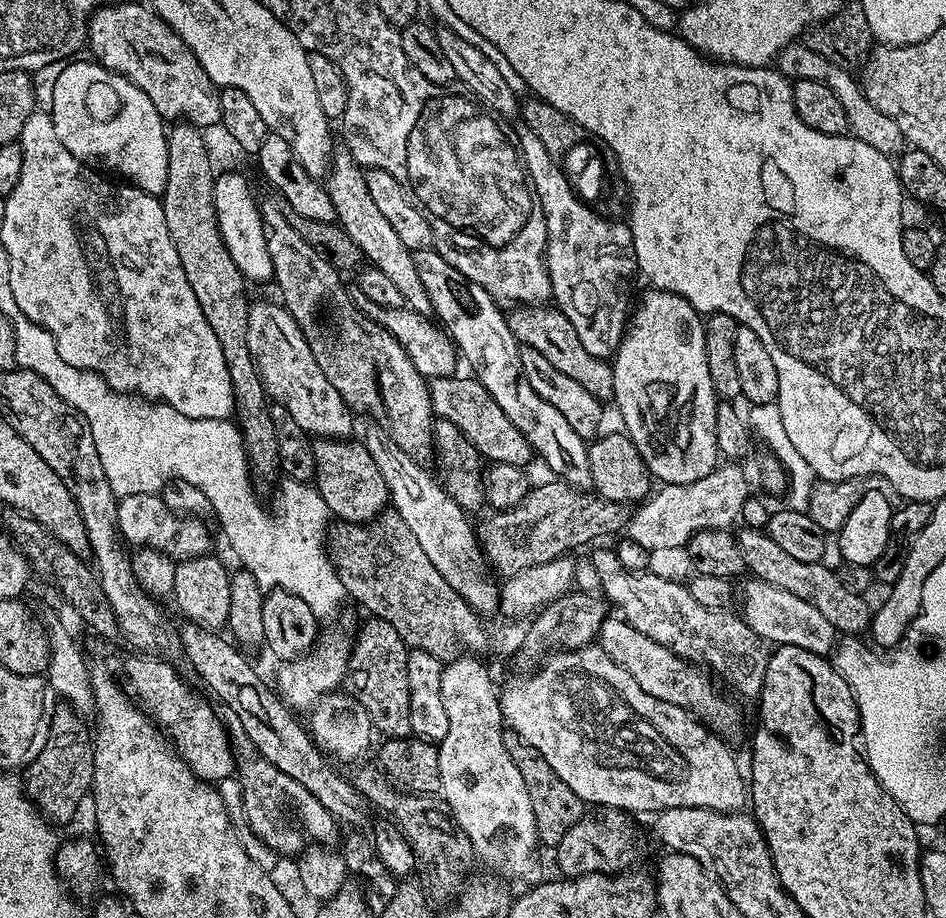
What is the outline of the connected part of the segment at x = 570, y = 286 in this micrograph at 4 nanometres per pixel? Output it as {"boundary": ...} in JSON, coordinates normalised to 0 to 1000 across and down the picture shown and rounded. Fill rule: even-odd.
{"boundary":[[[553,133],[547,136],[543,151],[552,167],[554,186],[558,190],[558,199],[562,202],[564,217],[573,220],[573,233],[579,256],[579,266],[575,269],[575,289],[579,291],[587,334],[591,336],[594,342],[598,342],[598,346],[603,346],[603,355],[607,355],[615,377],[624,386],[628,386],[628,390],[646,393],[655,380],[655,371],[660,368],[666,347],[664,317],[668,314],[668,300],[671,302],[674,296],[668,249],[654,239],[644,237],[633,230],[630,232],[630,227],[625,221],[618,221],[610,212],[603,192],[600,194],[594,185],[594,179],[587,175],[577,160],[573,159],[573,154],[564,146],[564,142]]]}

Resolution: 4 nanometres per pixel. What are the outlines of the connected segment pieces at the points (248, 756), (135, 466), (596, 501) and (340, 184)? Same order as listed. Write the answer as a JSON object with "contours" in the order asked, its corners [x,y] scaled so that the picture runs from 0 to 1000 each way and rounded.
{"contours":[[[[248,778],[242,779],[242,781],[239,784],[239,792],[245,814],[252,825],[252,849],[256,861],[256,874],[260,882],[262,901],[266,906],[273,908],[273,913],[277,913],[277,917],[281,917],[281,922],[285,922],[297,934],[309,931],[312,934],[329,919],[354,920],[353,917],[358,913],[362,902],[349,882],[345,878],[340,878],[340,874],[336,874],[336,869],[332,869],[332,865],[328,865],[328,861],[323,861],[323,856],[319,856],[319,852],[311,852],[311,847],[307,847],[307,843],[298,843],[298,839],[294,839],[294,834],[290,834],[281,826],[275,824],[275,818],[268,813],[268,808],[258,798],[257,784]]],[[[17,344],[15,356],[18,398],[53,416],[59,428],[74,442],[81,444],[91,455],[91,460],[95,460],[95,473],[99,473],[99,486],[104,486],[108,512],[112,512],[116,534],[121,534],[124,542],[151,536],[168,537],[182,524],[195,524],[209,531],[224,548],[224,558],[233,565],[238,586],[245,592],[251,608],[258,613],[255,614],[257,622],[268,625],[276,641],[280,643],[297,641],[307,647],[315,647],[315,651],[319,651],[319,656],[323,656],[323,660],[332,664],[334,674],[338,678],[342,678],[346,671],[351,671],[358,664],[359,657],[366,654],[366,646],[345,596],[345,589],[349,584],[349,573],[347,577],[349,559],[334,531],[326,525],[310,526],[303,521],[297,522],[296,536],[300,540],[293,542],[292,554],[286,562],[271,541],[271,532],[266,528],[268,519],[262,508],[262,490],[258,475],[244,456],[197,455],[197,451],[188,451],[188,447],[184,447],[178,440],[153,436],[143,429],[122,427],[103,405],[79,401],[70,395],[61,386],[58,368],[43,353],[32,351],[25,344]]],[[[584,526],[588,527],[559,531],[542,553],[517,557],[517,562],[502,572],[508,602],[521,624],[530,623],[530,629],[536,630],[553,619],[599,607],[608,597],[654,575],[656,578],[663,572],[666,558],[659,548],[643,546],[625,535],[606,532],[604,527]]],[[[359,159],[352,164],[349,182],[345,188],[345,204],[349,211],[349,220],[355,230],[354,243],[359,245],[366,255],[370,255],[370,264],[378,268],[382,280],[392,291],[404,294],[416,307],[425,320],[428,332],[438,337],[442,342],[450,345],[458,343],[455,320],[450,320],[450,312],[446,312],[446,303],[442,303],[442,290],[437,271],[430,270],[421,259],[416,246],[412,246],[409,237],[400,230],[391,206],[387,203],[386,184],[368,164],[367,160]]]]}

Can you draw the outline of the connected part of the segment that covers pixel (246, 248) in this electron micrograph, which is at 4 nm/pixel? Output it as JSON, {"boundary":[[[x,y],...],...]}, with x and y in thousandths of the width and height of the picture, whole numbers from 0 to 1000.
{"boundary":[[[237,187],[228,192],[226,203],[226,227],[232,253],[243,276],[243,281],[261,306],[279,307],[289,304],[289,286],[284,269],[281,268],[277,251],[276,233],[273,218],[263,207],[261,194],[252,187]]]}

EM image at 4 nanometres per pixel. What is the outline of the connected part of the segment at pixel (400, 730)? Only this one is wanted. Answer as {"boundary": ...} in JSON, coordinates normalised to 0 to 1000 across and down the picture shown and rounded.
{"boundary":[[[389,673],[389,676],[381,684],[381,690],[375,690],[375,700],[368,718],[368,734],[366,749],[374,761],[387,769],[387,778],[391,778],[391,786],[403,803],[418,804],[420,802],[436,802],[433,791],[433,739],[429,739],[429,717],[432,705],[424,697],[421,687],[412,678],[399,673]]]}

